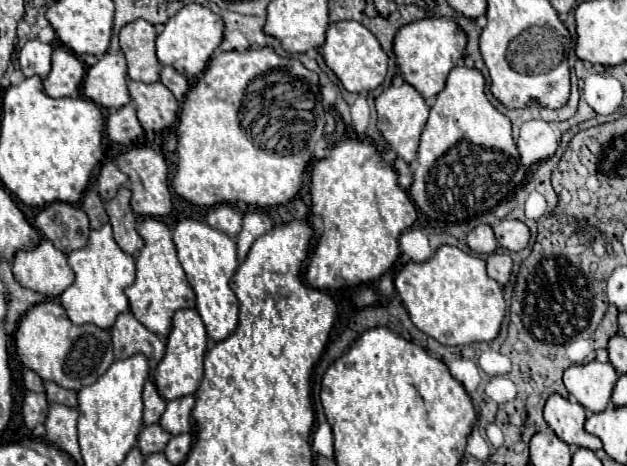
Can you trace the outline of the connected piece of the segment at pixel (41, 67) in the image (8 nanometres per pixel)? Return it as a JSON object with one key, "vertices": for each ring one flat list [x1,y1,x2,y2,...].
{"vertices":[[38,39,28,41,24,47,18,49,18,65,24,77,46,77,50,71,50,55,52,45,40,43]]}

